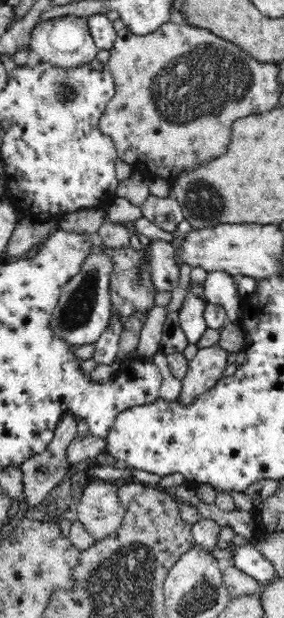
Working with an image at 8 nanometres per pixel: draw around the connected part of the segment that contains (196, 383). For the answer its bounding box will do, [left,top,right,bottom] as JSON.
[176,344,230,406]

